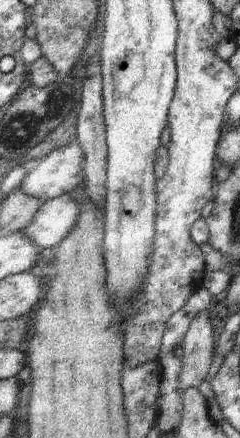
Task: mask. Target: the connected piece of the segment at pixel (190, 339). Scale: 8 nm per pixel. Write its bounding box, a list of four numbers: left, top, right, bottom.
[177,310,214,388]

